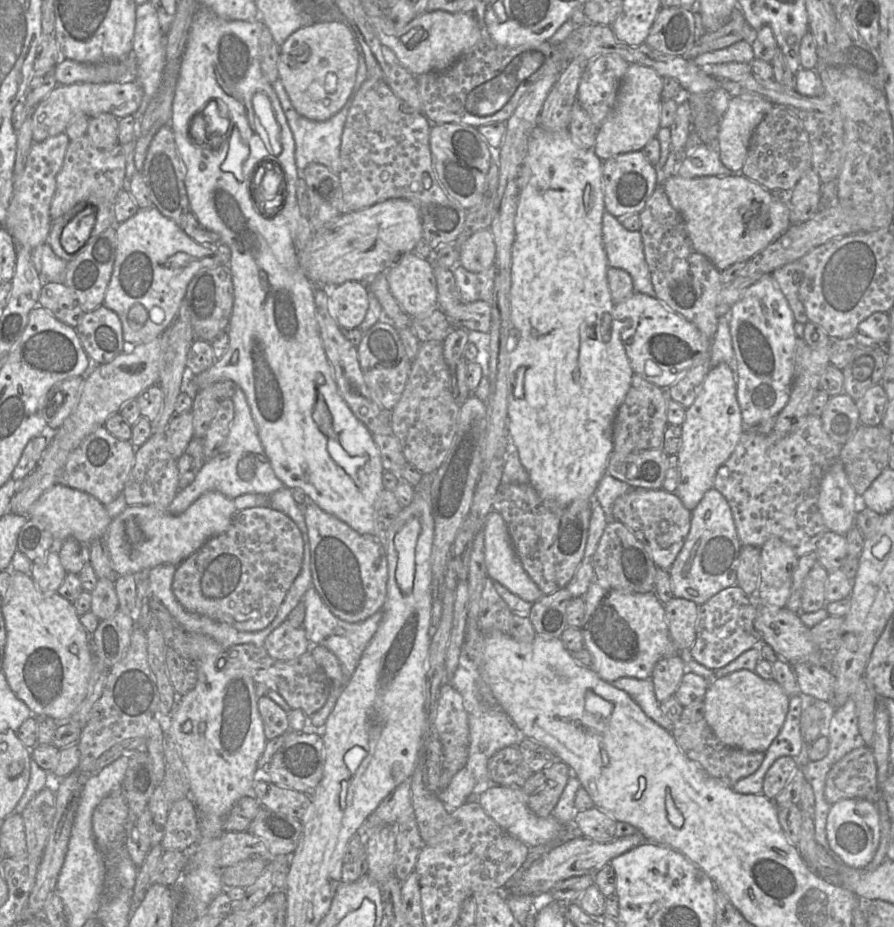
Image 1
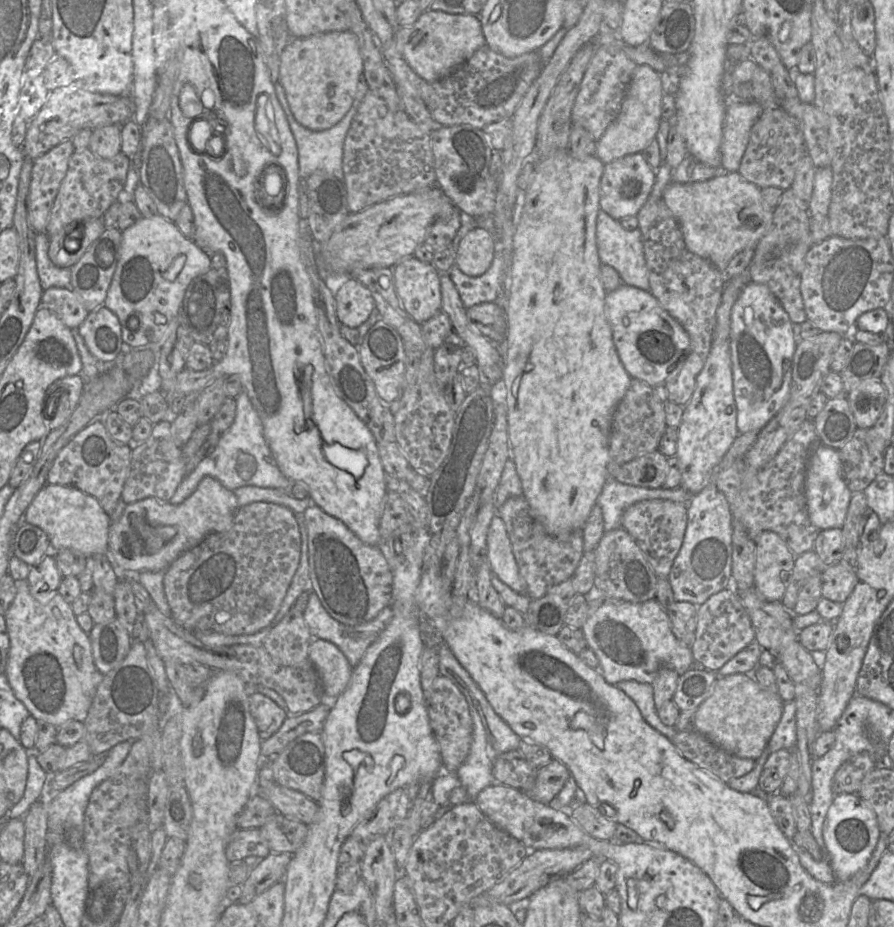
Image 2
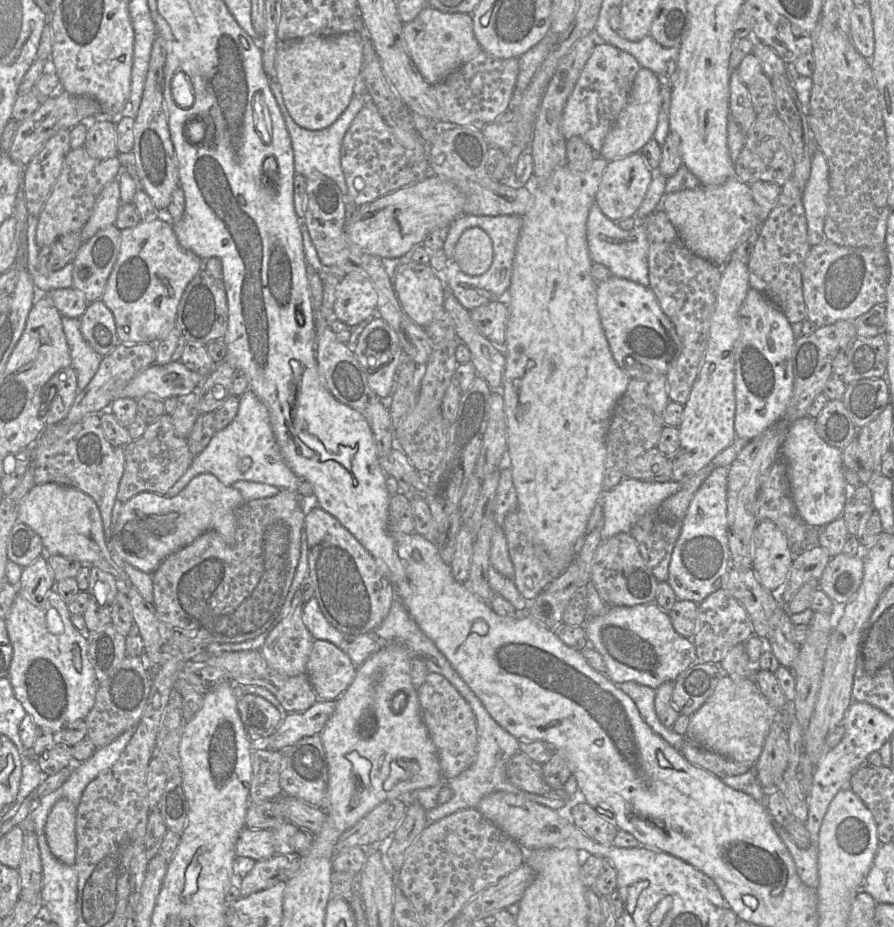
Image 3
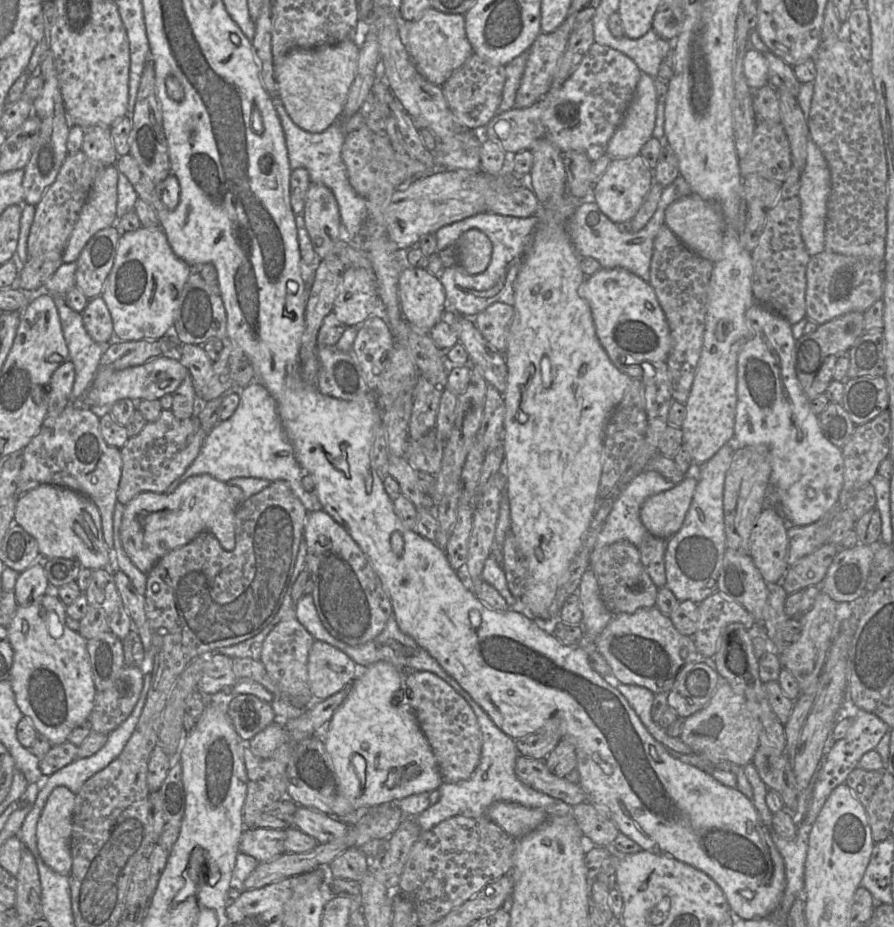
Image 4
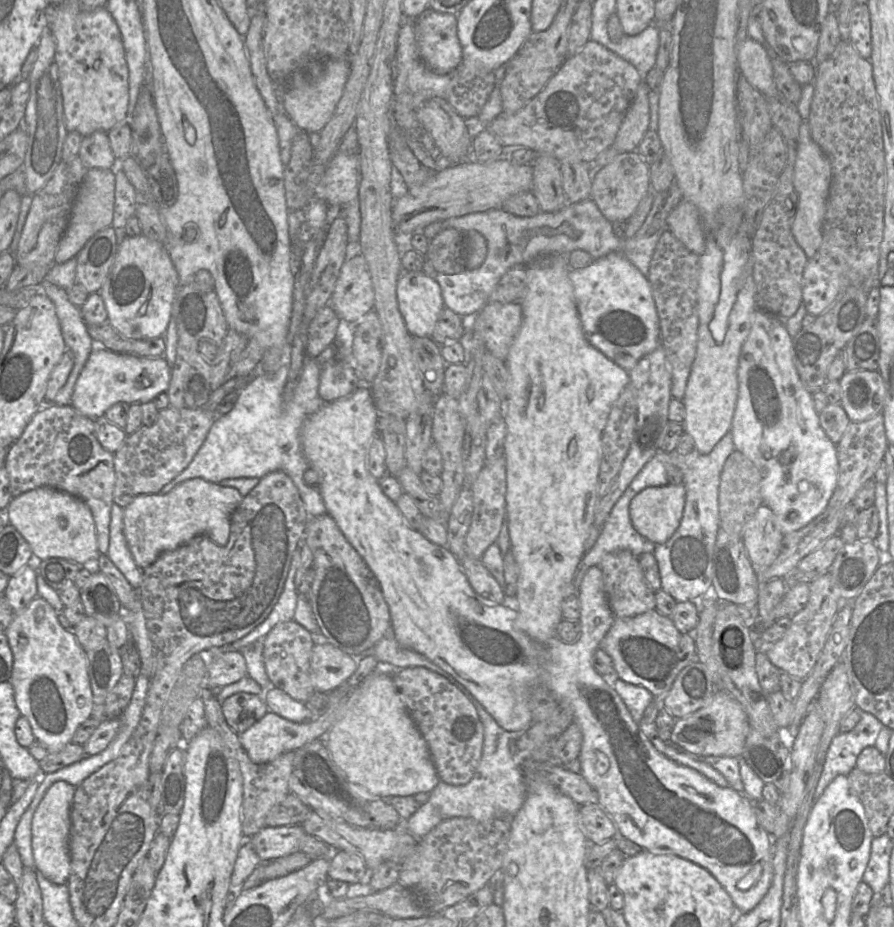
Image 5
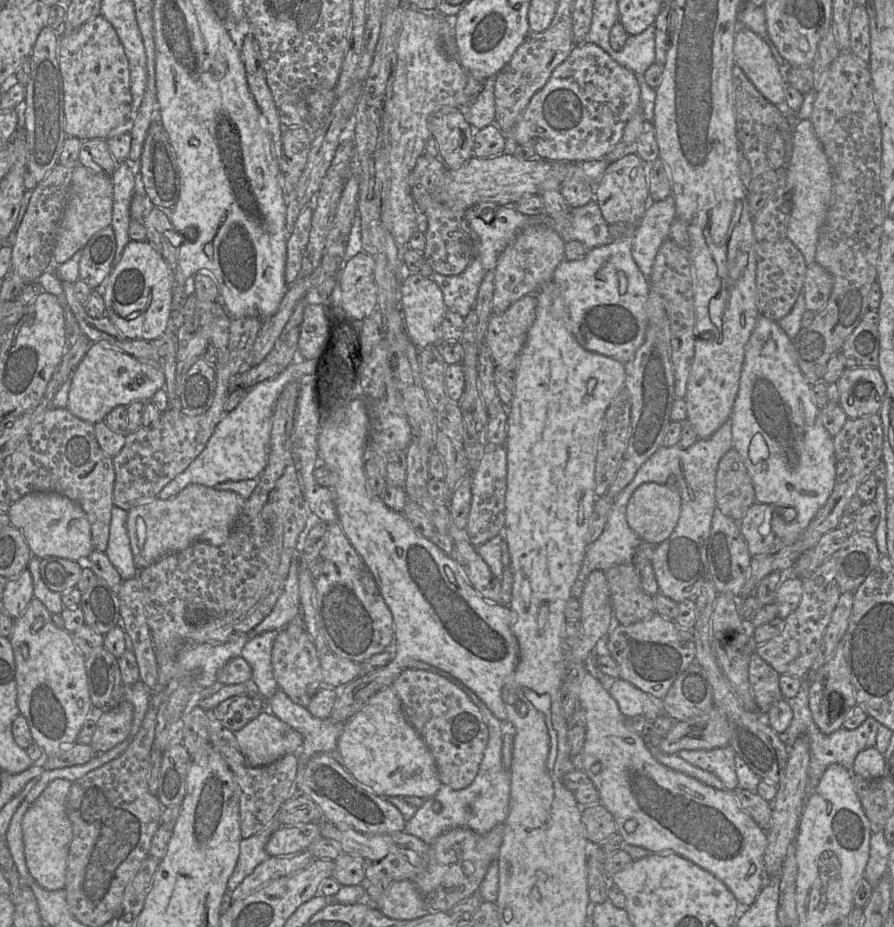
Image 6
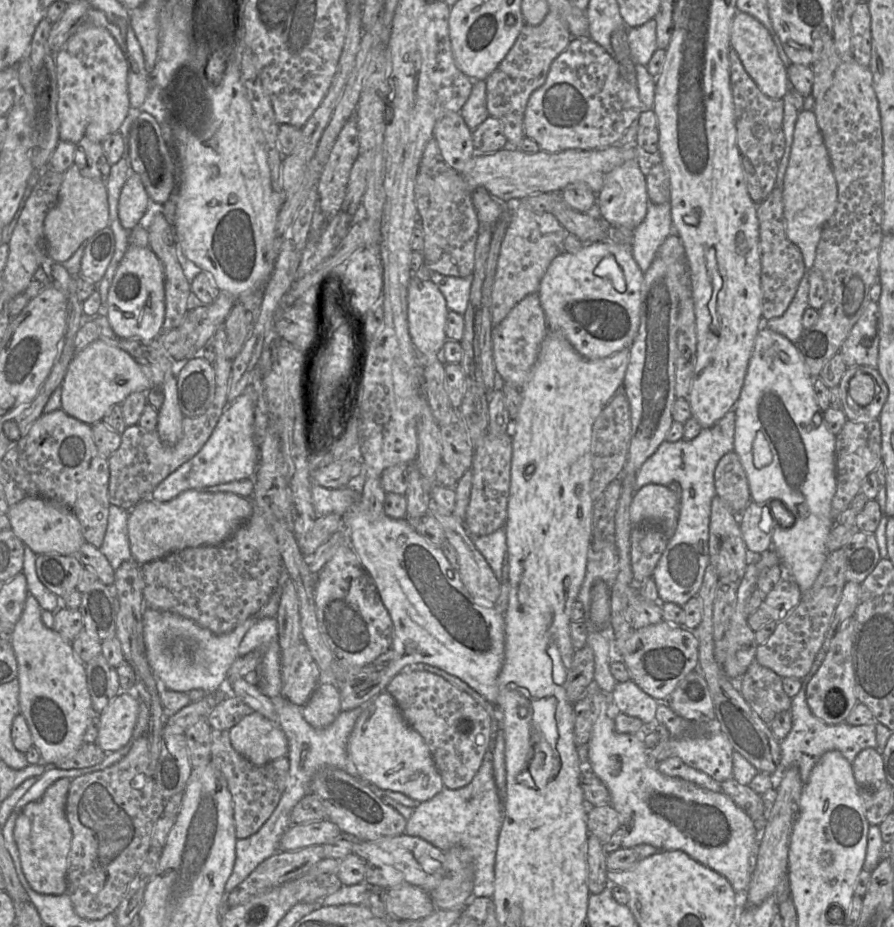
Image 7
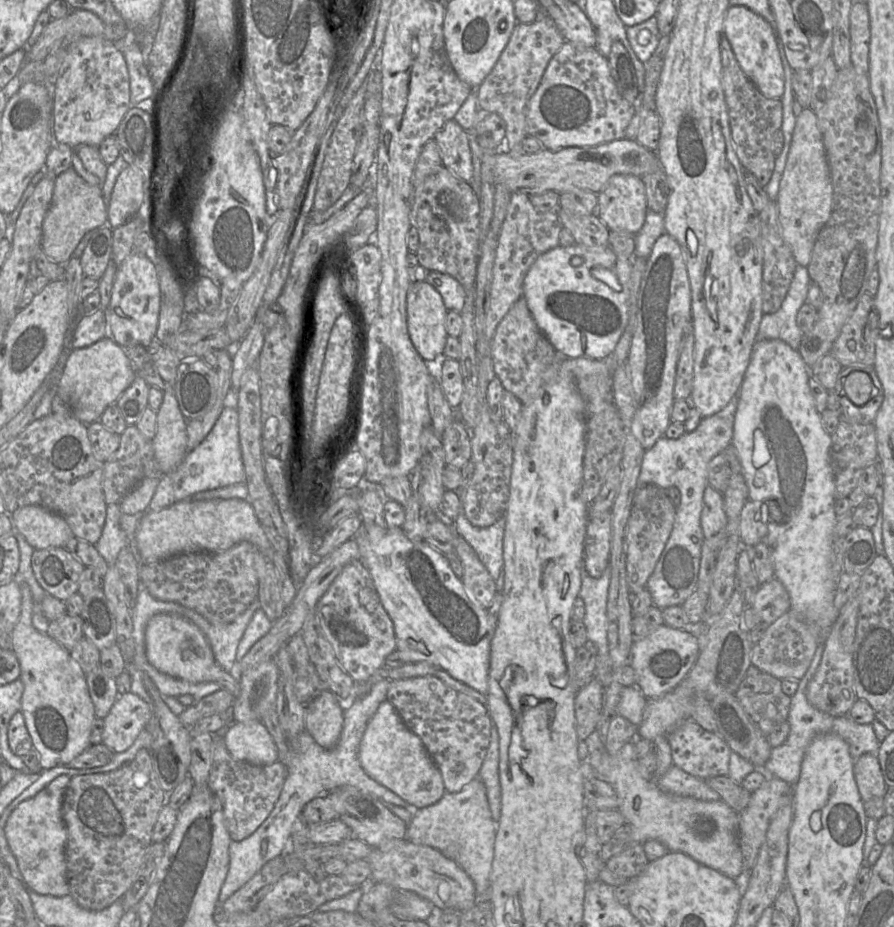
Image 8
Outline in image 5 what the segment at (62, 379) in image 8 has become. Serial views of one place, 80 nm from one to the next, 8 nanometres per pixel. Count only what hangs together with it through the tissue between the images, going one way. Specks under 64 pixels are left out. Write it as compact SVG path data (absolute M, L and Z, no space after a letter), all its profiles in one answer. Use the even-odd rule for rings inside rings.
M97 345L75 383L71 406L80 414L97 419L118 402L142 404L153 401L158 394L167 392L171 372L171 367L163 357L139 357L113 352Z

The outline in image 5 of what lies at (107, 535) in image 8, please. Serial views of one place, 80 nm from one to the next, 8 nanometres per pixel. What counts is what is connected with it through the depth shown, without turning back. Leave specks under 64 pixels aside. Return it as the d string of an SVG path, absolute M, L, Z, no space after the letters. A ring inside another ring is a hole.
M113 503L107 556L124 575L129 584L138 591L143 579L143 570L136 565L128 548L123 532L123 516L124 509Z

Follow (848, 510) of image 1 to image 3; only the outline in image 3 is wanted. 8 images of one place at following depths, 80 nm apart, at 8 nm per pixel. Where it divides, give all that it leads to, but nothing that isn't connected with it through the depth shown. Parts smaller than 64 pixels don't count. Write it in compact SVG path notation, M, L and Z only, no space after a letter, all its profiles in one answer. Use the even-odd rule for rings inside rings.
M804 416L788 427L780 457L788 465L790 494L800 517L810 527L823 528L842 516L851 489L844 478L842 450L829 445L819 436L814 420L809 416Z

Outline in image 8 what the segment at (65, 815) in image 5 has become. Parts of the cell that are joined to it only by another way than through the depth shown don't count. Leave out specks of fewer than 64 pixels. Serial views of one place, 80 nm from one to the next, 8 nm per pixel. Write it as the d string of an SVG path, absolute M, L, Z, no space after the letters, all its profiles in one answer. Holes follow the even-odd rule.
M60 775L35 797L20 803L4 827L8 845L28 886L37 894L64 897L70 894L65 849L67 831L63 821L63 800L72 777Z

